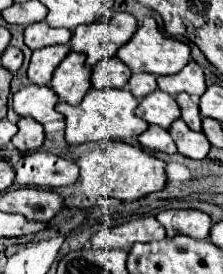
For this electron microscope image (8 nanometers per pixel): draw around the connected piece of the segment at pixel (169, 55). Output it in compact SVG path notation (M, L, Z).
M147 17L129 43L119 47L117 57L133 73L145 71L159 77L179 73L189 63L191 51L189 45L159 33L155 19Z

